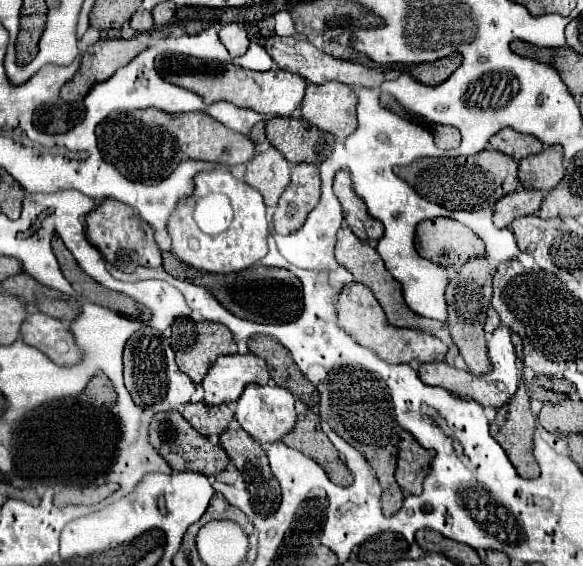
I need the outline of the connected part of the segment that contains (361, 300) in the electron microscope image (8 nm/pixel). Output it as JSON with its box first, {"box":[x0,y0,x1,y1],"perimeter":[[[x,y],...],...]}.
{"box":[337,284,447,364],"perimeter":[[[353,284],[349,290],[343,290],[339,300],[337,300],[337,310],[339,310],[339,326],[349,332],[361,346],[373,350],[377,356],[381,356],[389,364],[409,364],[411,360],[417,362],[441,362],[445,360],[447,346],[421,330],[409,330],[409,328],[393,328],[387,324],[385,312],[363,284]]]}

